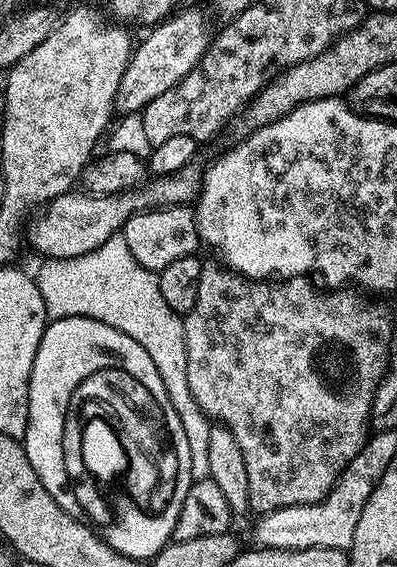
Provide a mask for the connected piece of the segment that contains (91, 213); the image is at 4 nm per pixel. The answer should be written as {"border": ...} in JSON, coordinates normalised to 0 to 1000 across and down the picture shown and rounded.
{"border":[[[491,287],[469,291],[436,310],[398,310],[370,319],[368,328],[330,339],[305,339],[295,346],[234,346],[212,335],[184,335],[136,349],[108,362],[68,390],[65,430],[101,450],[126,459],[196,455],[247,441],[257,427],[275,423],[310,404],[312,393],[343,374],[375,367],[428,367],[474,363],[504,344],[506,298]]]}

